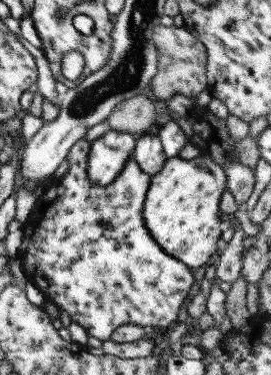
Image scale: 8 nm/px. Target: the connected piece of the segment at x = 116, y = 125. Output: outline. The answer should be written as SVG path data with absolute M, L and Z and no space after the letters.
M138 95L117 104L106 119L110 130L117 132L144 132L155 121L156 102Z

